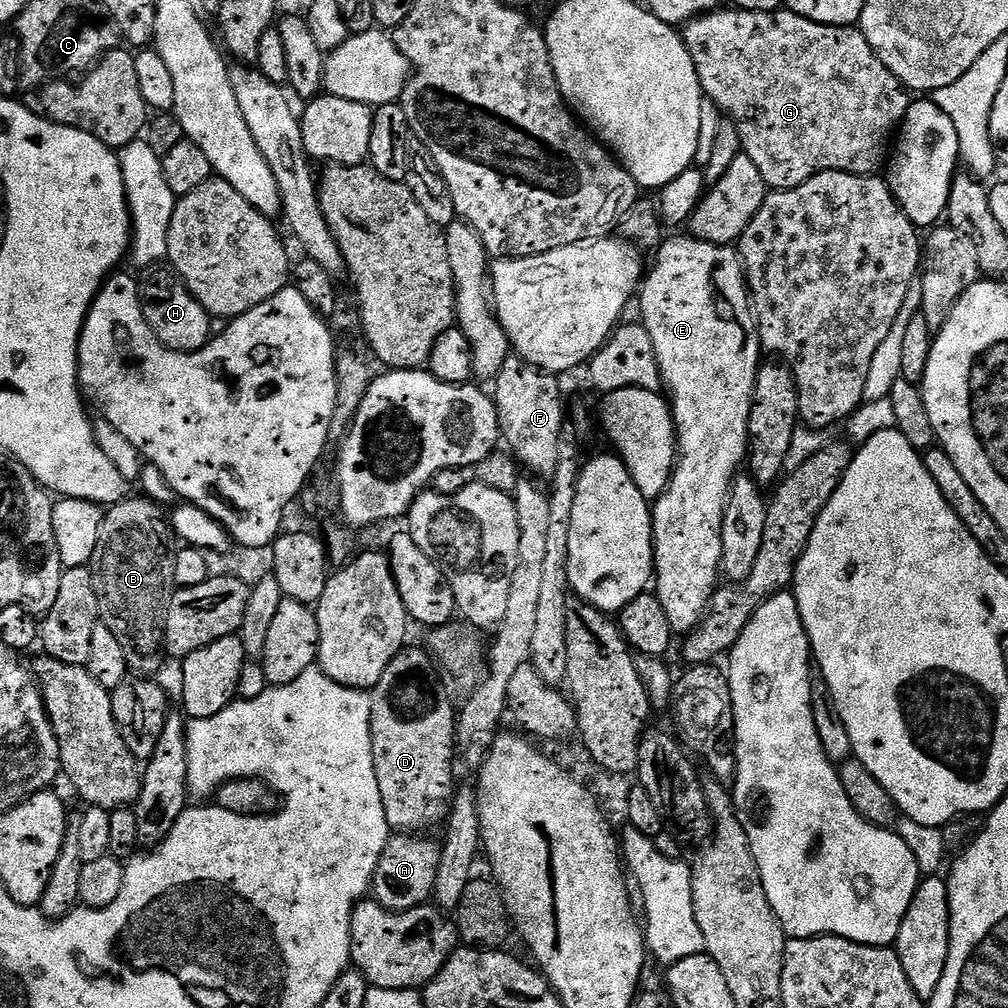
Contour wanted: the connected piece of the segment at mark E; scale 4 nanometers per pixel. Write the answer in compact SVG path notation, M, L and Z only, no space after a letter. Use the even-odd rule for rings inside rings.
M691 235L676 236L673 240L665 239L655 253L656 265L647 269L642 280L642 287L638 292L638 304L640 300L640 316L644 329L650 334L650 342L654 342L654 354L658 358L660 378L663 391L670 401L672 420L676 424L676 447L678 455L676 466L672 470L672 477L666 486L666 490L651 505L652 509L652 539L654 541L654 594L658 602L662 602L662 610L666 610L666 618L670 618L670 626L673 633L692 634L700 627L708 604L712 600L712 593L718 587L721 579L720 563L722 562L722 518L728 505L728 492L732 488L732 481L736 479L745 463L748 455L748 423L750 422L750 406L752 395L756 385L756 374L762 363L762 349L760 346L760 333L756 327L756 317L750 293L748 281L744 275L744 266L740 262L739 251L735 247L726 244L711 244L705 240L697 240Z

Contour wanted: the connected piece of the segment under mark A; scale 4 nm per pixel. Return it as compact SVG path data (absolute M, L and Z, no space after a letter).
M396 834L388 841L372 879L371 895L391 912L405 912L427 905L433 899L438 878L441 845L420 834Z

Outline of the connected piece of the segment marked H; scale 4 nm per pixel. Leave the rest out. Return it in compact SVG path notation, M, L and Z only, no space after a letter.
M168 266L145 267L139 273L140 301L142 310L146 314L146 322L150 322L150 330L170 350L175 352L197 352L208 345L214 335L213 317L190 294L184 281Z

